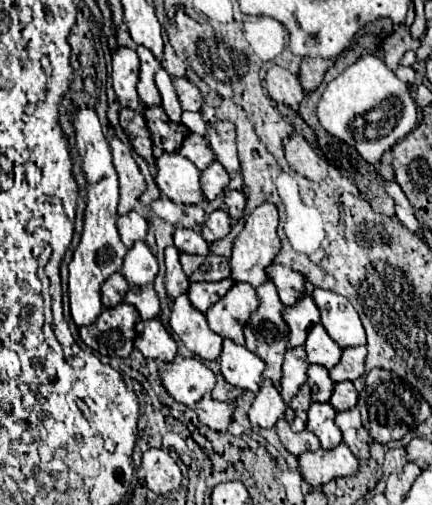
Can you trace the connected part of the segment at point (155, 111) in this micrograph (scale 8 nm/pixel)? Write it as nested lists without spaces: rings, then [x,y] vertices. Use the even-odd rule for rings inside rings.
[[[159,106],[155,108],[145,108],[145,120],[147,120],[147,126],[151,130],[151,136],[153,136],[153,144],[163,150],[163,152],[179,152],[181,148],[181,142],[189,136],[189,128],[185,128],[183,124],[175,124],[175,122],[169,122],[165,110],[161,110]]]

